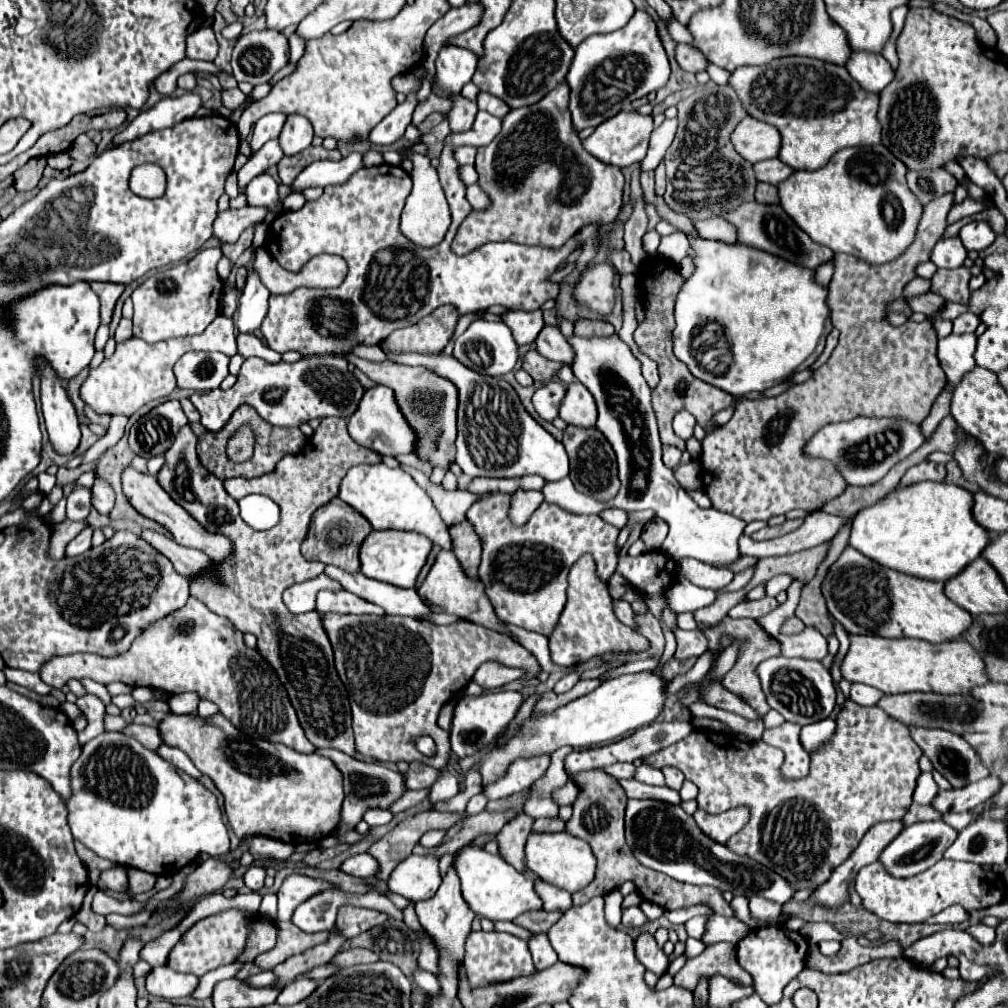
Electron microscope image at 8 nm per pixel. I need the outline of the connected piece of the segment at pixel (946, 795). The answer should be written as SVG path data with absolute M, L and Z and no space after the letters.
M988 776L984 780L978 780L974 784L966 784L962 788L950 788L950 790L940 790L938 796L932 800L932 806L940 812L966 812L988 798L992 798L1000 790L1000 780L996 776Z

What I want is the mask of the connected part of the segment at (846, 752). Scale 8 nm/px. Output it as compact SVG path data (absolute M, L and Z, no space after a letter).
M852 700L844 702L844 708L836 716L836 732L834 736L810 752L810 774L798 780L788 780L782 776L780 766L784 762L782 750L766 744L764 740L758 742L744 742L730 734L716 734L698 728L686 740L672 744L654 756L648 756L644 762L652 762L654 766L676 766L684 772L690 780L694 774L694 784L698 786L698 808L704 808L710 814L726 812L728 806L750 806L750 822L730 840L726 846L732 852L746 854L760 864L768 866L770 870L778 872L782 878L790 880L792 888L818 888L832 876L834 868L838 868L860 844L864 832L868 832L878 822L888 820L902 820L912 804L912 792L916 786L916 778L920 776L918 758L922 750L910 738L908 728L886 716L882 708L872 706L864 708L854 704Z

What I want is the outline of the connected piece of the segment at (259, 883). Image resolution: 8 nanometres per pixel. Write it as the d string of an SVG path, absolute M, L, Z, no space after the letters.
M252 866L252 868L244 874L244 884L246 884L246 888L258 892L258 890L264 886L264 876L266 876L264 868L260 868L260 866Z

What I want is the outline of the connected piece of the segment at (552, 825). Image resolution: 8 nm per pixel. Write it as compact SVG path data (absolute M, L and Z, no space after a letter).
M536 820L532 832L562 832L562 820Z

